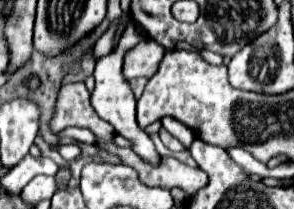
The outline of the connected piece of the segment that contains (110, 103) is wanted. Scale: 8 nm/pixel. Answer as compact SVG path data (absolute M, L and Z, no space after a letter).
M132 20L128 22L118 46L114 48L114 52L110 52L108 56L100 58L96 62L96 68L94 68L94 78L96 78L96 88L92 92L92 106L94 110L98 112L100 118L104 118L106 122L110 122L114 126L115 132L118 132L120 136L124 136L126 140L130 140L132 144L132 150L142 158L142 160L148 160L152 164L158 164L160 156L156 154L154 150L154 144L152 140L148 138L148 134L138 126L136 121L136 100L132 96L132 90L130 90L130 84L126 80L122 80L122 56L124 52L130 48L130 46L136 46L142 38L146 38L146 32L142 32L142 28L138 28Z

